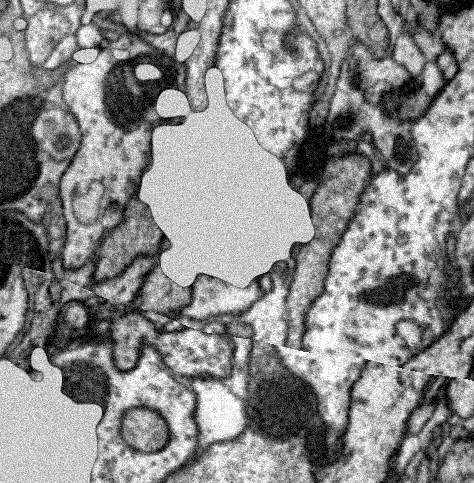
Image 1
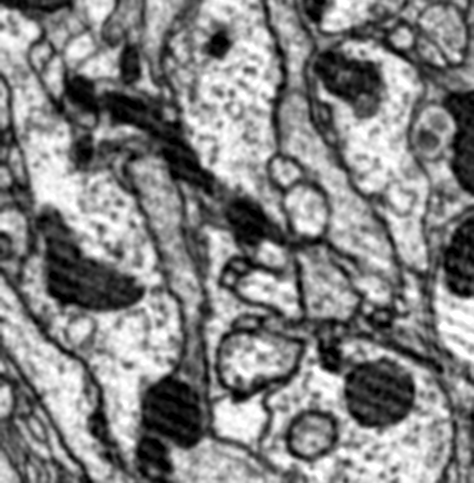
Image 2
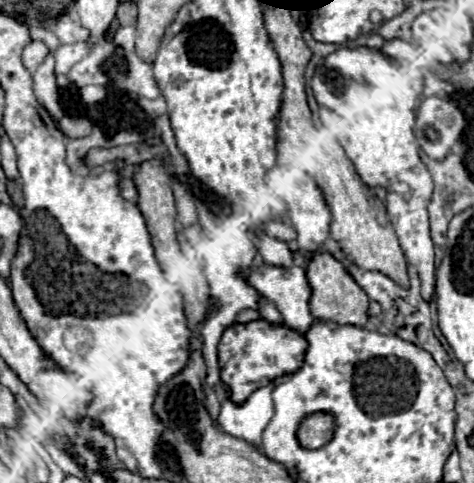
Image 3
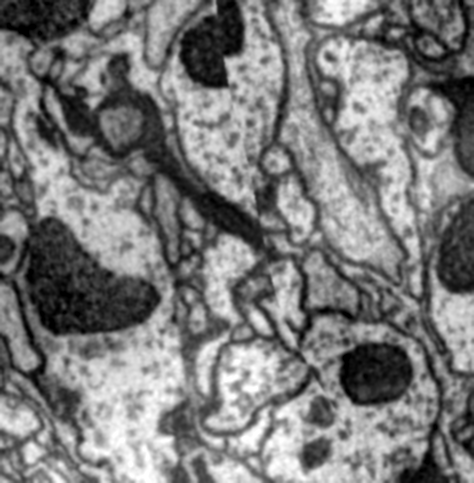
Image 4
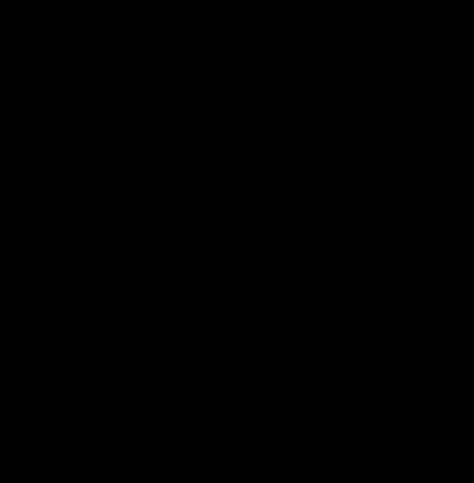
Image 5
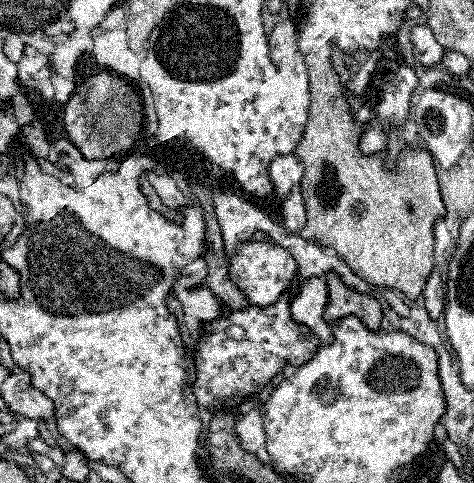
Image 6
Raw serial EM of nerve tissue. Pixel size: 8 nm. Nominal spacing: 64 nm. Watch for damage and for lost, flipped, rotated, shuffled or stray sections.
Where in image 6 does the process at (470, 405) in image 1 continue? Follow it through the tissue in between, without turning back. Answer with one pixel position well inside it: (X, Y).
(27, 402)

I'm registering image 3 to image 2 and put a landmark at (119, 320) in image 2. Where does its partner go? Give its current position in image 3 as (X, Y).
(117, 328)

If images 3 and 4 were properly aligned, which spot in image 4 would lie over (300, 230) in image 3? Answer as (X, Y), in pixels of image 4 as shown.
(290, 221)

